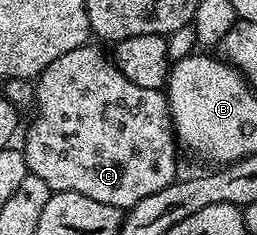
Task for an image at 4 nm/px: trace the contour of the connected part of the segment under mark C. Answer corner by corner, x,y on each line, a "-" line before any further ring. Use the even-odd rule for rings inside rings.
85,44
66,52
66,56
58,56
54,64
50,64
35,79
36,100
34,111
36,115
32,118
32,123
28,126
28,135
24,138
22,149
24,159
28,165
29,174
38,176
41,180
46,180
46,184
54,192
78,192
82,196
90,196
90,200
98,200
98,204
110,204
118,208
121,212
127,211
138,200
146,200
146,196
154,196
154,192
162,192
171,182
177,181
176,174
176,154
178,155
178,143
176,140
176,129
172,126
172,113
168,103
168,95
164,90
154,88
142,88
130,80
116,67
115,61
108,58
93,44

